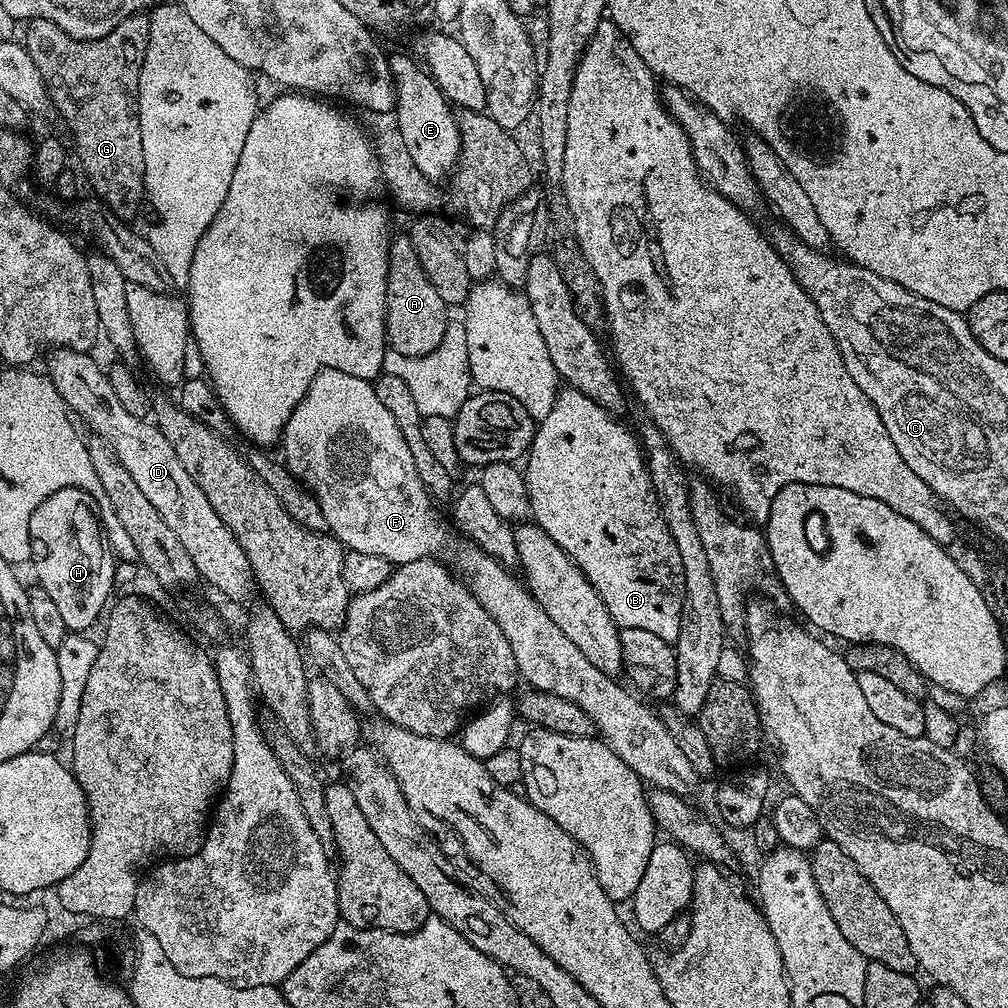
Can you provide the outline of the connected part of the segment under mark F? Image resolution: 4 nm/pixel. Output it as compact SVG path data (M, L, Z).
M324 368L310 382L306 394L290 414L290 418L284 424L282 433L282 463L313 496L316 497L318 506L322 506L324 523L327 531L335 536L345 549L361 552L362 554L378 554L381 558L386 558L393 566L399 566L406 562L423 560L435 557L436 552L444 548L444 543L448 540L448 524L444 521L444 516L435 508L434 497L426 490L422 478L418 478L418 470L414 470L414 458L410 454L410 446L406 446L406 438L402 438L402 430L398 430L398 422L394 422L394 417L390 415L390 410L382 406L378 398L375 387L369 381L358 378L354 374L346 374L337 368Z

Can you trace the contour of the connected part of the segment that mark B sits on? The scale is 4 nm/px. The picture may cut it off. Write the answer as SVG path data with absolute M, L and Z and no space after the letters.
M564 386L557 391L556 401L550 410L550 414L546 414L546 418L537 423L536 432L532 436L532 444L528 447L526 453L528 465L523 465L522 468L526 490L530 498L530 506L532 507L531 519L539 528L546 530L546 534L550 534L550 538L554 538L554 542L558 546L562 546L565 554L580 567L582 574L586 574L590 586L594 586L594 590L602 598L602 602L606 602L606 610L610 610L610 618L615 622L617 628L650 630L650 634L658 634L658 638L662 638L670 645L675 645L677 638L680 636L682 602L686 590L684 571L682 570L682 554L678 554L678 546L664 521L664 515L660 509L660 497L656 495L652 485L642 445L633 431L631 434L626 425L619 424L616 420L619 419L613 413L607 412L602 406L598 406L598 402L594 402L594 398L586 398L586 394L582 394L577 388Z

